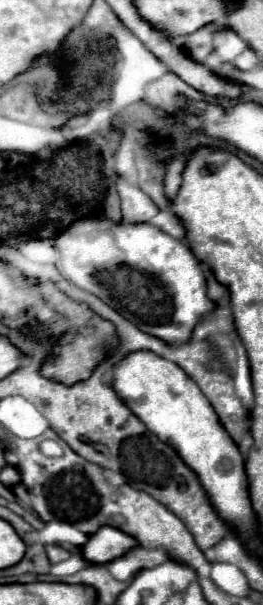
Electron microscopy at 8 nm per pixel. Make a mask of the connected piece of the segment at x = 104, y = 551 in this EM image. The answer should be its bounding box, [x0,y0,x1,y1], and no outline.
[81,526,137,564]

